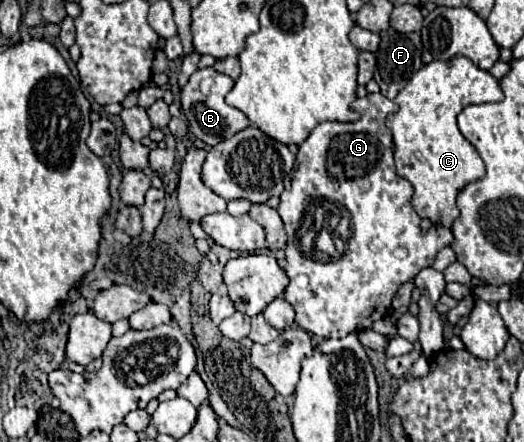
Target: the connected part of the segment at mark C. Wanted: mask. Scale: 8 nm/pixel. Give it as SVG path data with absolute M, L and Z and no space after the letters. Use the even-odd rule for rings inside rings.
M463 55L423 65L399 91L395 97L399 111L387 117L387 127L393 133L397 173L415 187L411 203L421 217L443 227L453 225L457 219L457 193L467 183L485 175L485 163L475 147L461 135L455 117L467 105L495 103L501 99L503 91L499 81Z

